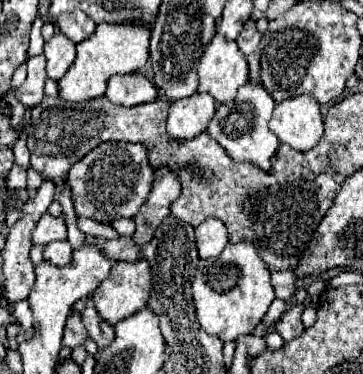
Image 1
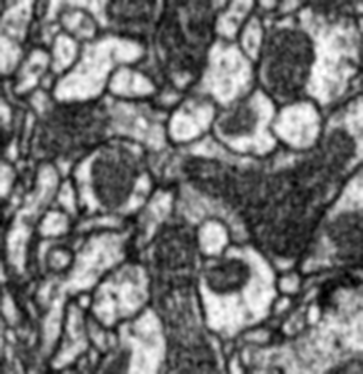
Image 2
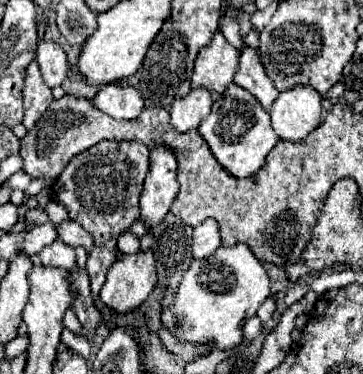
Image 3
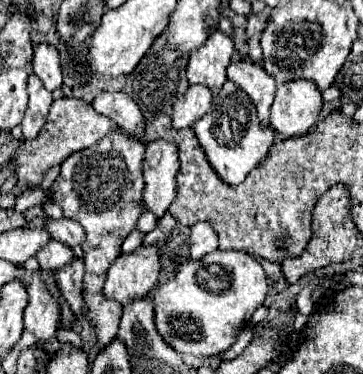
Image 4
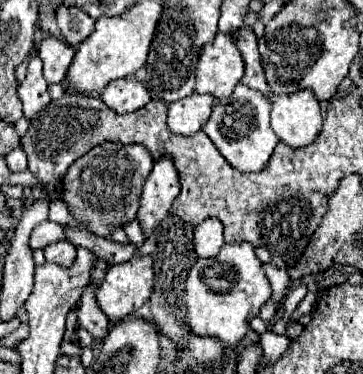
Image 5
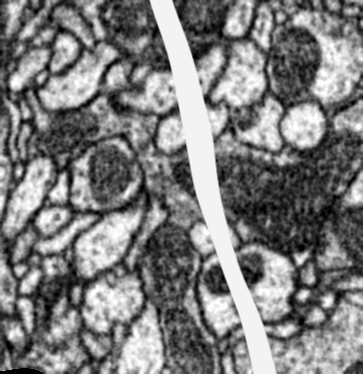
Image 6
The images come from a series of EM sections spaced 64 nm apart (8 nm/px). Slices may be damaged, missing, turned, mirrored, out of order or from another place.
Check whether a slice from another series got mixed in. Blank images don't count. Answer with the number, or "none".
none

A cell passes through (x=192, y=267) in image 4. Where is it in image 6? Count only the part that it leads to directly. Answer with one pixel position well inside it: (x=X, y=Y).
(x=256, y=284)

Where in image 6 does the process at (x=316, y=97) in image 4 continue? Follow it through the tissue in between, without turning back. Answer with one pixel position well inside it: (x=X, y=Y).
(x=303, y=127)

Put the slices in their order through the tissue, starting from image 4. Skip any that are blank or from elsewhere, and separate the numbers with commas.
4, 3, 5, 1, 2, 6

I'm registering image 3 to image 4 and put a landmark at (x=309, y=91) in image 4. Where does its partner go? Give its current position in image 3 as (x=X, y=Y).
(x=309, y=91)

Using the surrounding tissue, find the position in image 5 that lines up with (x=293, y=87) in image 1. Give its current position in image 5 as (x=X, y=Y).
(x=293, y=87)

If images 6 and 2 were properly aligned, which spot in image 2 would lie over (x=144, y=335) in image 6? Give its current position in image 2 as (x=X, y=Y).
(x=148, y=334)

